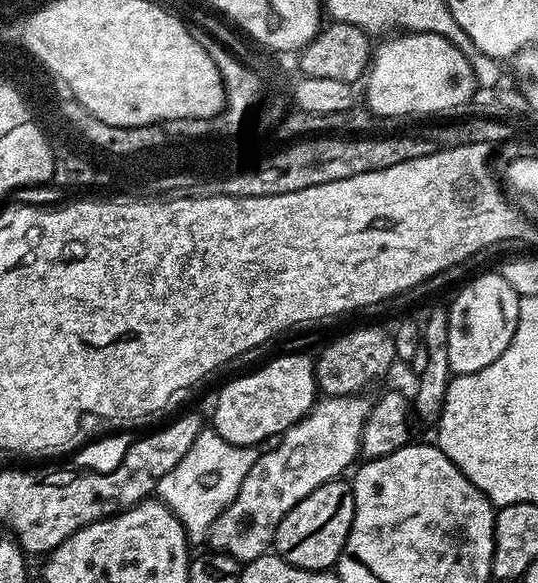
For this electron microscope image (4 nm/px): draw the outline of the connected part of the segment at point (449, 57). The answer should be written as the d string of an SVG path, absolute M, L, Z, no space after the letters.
M403 32L388 36L391 36L388 40L374 45L370 65L365 72L368 109L371 107L379 116L427 116L430 112L459 108L474 94L477 81L470 59L445 37L435 32Z

